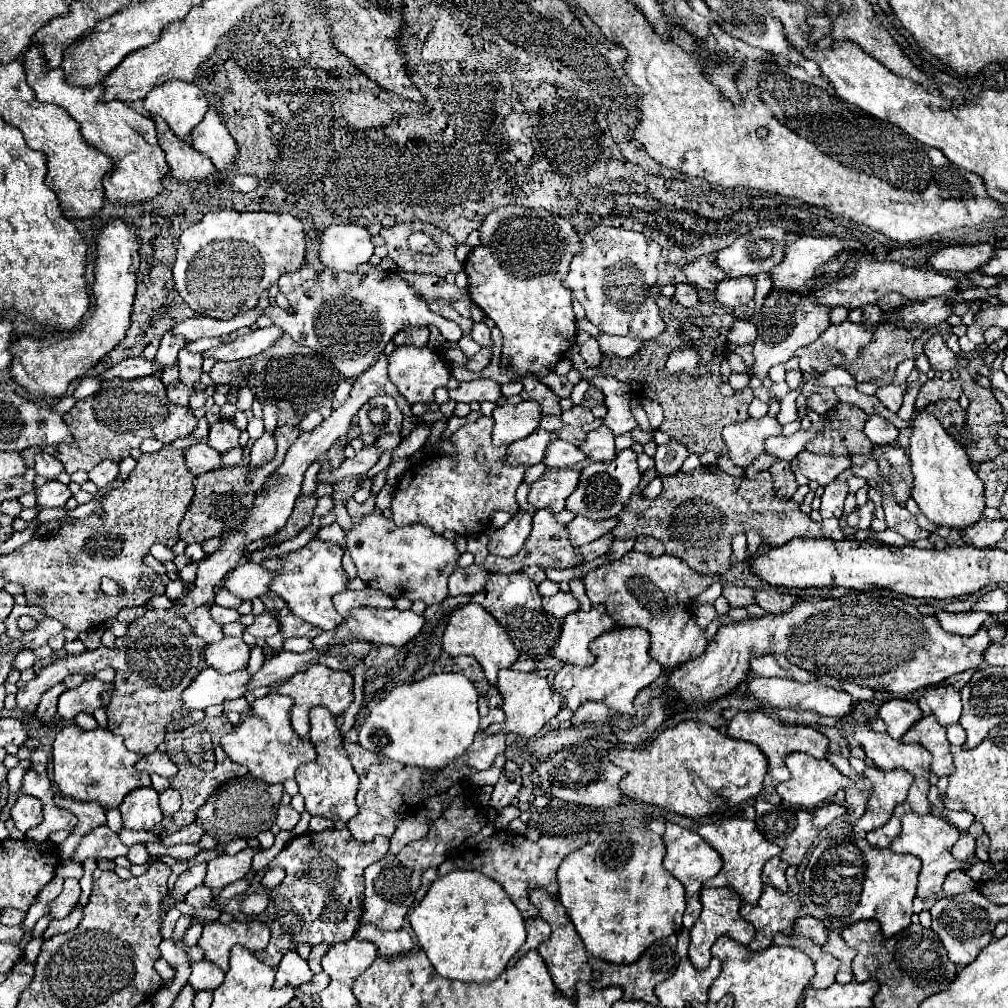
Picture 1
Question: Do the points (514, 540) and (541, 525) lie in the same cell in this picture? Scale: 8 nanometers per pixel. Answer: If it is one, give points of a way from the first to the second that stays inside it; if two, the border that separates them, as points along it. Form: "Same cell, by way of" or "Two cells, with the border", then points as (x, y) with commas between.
Two cells, with the border (490, 554), (511, 558), (520, 553), (520, 550), (525, 545), (525, 541), (528, 540), (529, 533), (532, 531), (534, 510)

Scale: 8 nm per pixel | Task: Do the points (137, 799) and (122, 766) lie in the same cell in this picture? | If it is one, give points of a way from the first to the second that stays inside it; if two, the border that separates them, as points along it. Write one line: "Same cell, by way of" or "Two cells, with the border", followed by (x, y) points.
Two cells, with the border (119, 808), (122, 805), (124, 798), (130, 792), (132, 792), (132, 790), (141, 787), (148, 787), (149, 785), (151, 785)

